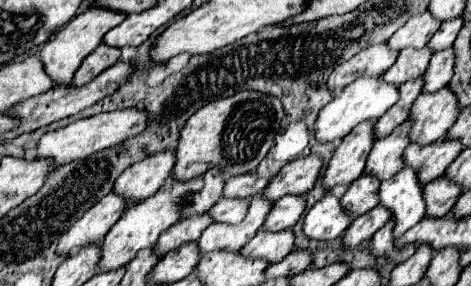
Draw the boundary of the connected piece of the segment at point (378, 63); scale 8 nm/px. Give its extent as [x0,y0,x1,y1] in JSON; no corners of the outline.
[328,42,398,94]

